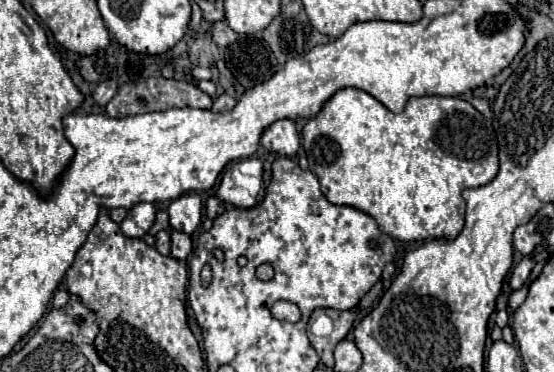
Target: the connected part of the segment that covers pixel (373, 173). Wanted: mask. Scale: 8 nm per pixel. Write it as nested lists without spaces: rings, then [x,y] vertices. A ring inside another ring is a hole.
[[[339,89],[325,105],[323,109],[305,123],[303,127],[303,149],[307,153],[307,161],[309,161],[309,169],[319,177],[321,183],[321,191],[327,197],[329,203],[333,205],[349,205],[355,207],[367,215],[371,215],[381,233],[399,239],[399,241],[425,241],[425,239],[455,239],[459,235],[459,231],[463,229],[465,223],[465,201],[461,197],[463,189],[467,187],[481,187],[487,185],[499,171],[499,159],[497,159],[497,137],[495,131],[491,129],[491,125],[485,121],[485,117],[467,101],[459,99],[459,97],[413,97],[409,99],[407,107],[403,113],[391,113],[387,107],[383,107],[375,97],[371,97],[369,93],[361,91],[361,89]]]

